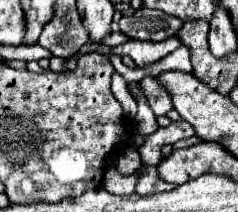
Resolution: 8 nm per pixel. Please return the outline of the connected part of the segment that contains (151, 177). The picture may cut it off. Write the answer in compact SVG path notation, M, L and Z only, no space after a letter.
M146 168L144 176L140 176L140 180L138 180L136 192L140 196L148 196L148 194L156 194L156 192L168 192L172 188L174 188L172 184L168 184L168 182L164 182L164 180L158 178L156 168Z

